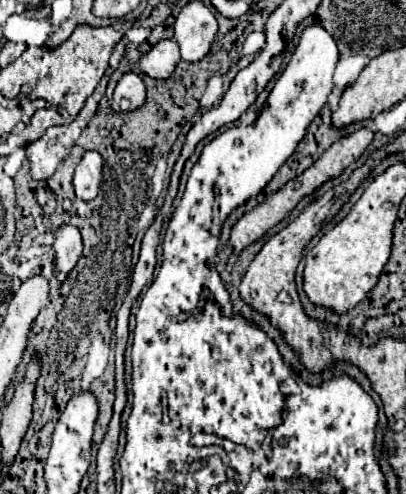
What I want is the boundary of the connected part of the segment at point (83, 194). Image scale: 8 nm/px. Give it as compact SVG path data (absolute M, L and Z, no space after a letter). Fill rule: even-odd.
M88 151L78 163L74 173L76 197L92 201L98 195L100 179L102 179L102 155L98 151Z

